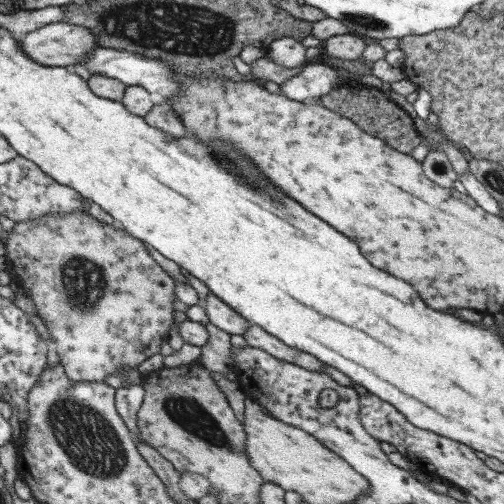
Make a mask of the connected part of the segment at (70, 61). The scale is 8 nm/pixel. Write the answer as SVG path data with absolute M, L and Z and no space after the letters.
M56 22L23 34L16 41L21 53L37 64L69 68L96 46L89 30Z

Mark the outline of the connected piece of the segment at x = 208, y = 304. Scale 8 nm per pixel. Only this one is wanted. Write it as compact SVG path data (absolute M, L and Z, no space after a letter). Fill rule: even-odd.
M211 292L205 296L202 308L207 315L208 321L229 335L239 334L241 336L249 326L248 321L239 316L232 308L229 308L227 304L221 302Z

